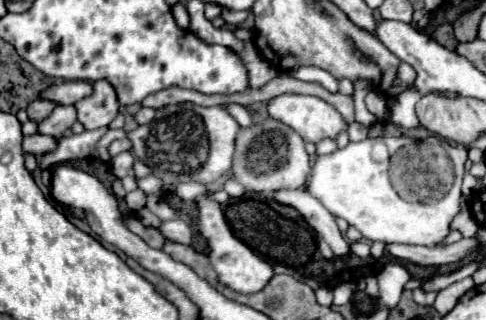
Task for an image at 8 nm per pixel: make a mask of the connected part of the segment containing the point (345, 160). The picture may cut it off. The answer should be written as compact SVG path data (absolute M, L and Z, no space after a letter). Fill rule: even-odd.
M376 137L360 143L348 143L330 155L316 155L306 191L314 195L334 217L346 219L356 227L364 239L382 243L406 243L406 245L438 245L450 233L450 221L460 211L460 185L464 177L466 149L458 145L444 145L450 157L454 157L454 187L436 203L410 203L400 199L392 189L388 177L388 161L402 147L412 143L408 137Z

